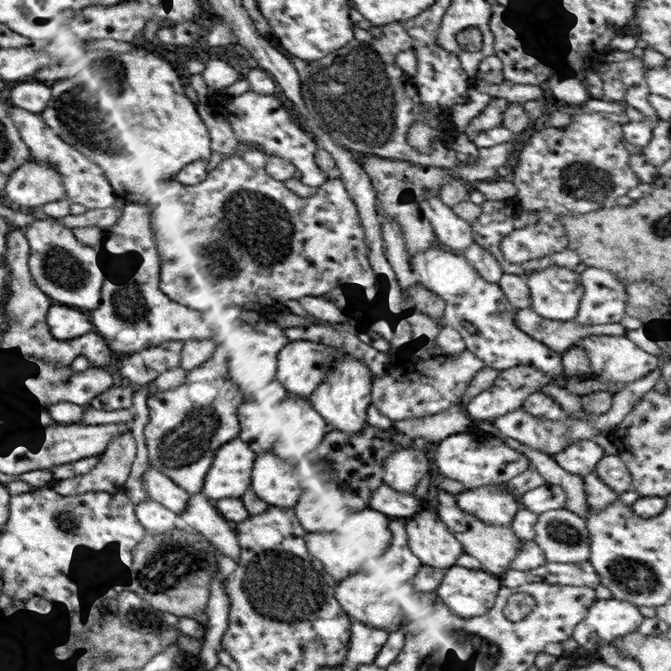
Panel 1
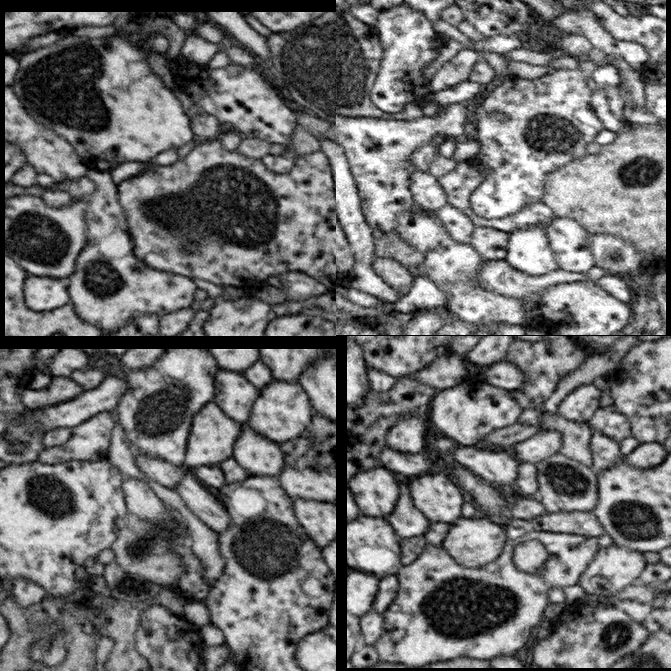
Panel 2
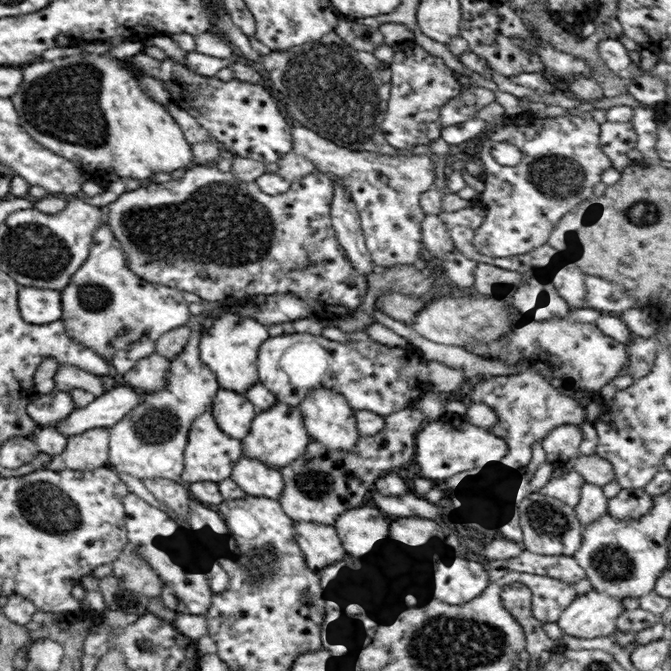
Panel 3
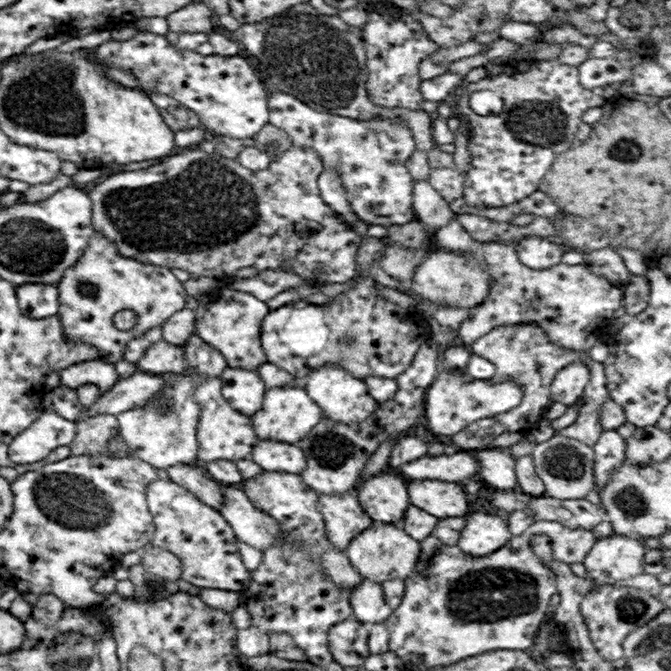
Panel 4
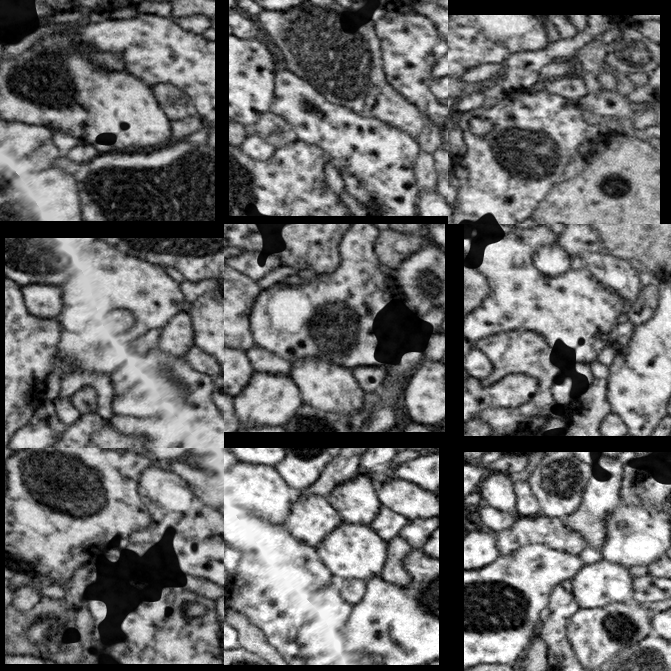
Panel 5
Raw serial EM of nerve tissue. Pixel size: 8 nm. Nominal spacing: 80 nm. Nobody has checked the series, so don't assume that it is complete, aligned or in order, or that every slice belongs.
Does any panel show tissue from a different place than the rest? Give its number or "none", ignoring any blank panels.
none

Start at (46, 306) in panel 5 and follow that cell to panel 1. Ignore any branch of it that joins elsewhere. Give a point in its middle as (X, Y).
(64, 324)

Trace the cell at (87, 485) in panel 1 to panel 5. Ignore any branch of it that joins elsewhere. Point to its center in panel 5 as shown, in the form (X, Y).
(75, 440)

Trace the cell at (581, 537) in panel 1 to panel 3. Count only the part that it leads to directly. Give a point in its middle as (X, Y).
(549, 527)

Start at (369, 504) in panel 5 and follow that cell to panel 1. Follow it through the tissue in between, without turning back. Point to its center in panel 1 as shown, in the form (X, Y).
(365, 532)

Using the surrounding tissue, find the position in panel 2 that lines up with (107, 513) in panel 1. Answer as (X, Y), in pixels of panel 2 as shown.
(88, 483)

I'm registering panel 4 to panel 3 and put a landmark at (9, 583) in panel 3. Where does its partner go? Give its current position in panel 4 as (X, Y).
(36, 579)

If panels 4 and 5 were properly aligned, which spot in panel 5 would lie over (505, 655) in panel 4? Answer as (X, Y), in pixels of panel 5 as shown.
(490, 669)

